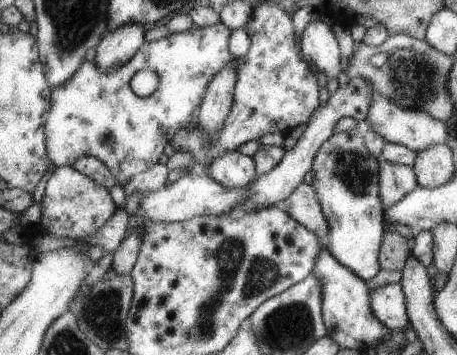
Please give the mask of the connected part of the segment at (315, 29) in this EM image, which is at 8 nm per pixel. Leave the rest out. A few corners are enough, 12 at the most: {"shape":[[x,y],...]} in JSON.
{"shape":[[320,20],[305,27],[304,59],[326,80],[342,75],[340,43]]}

